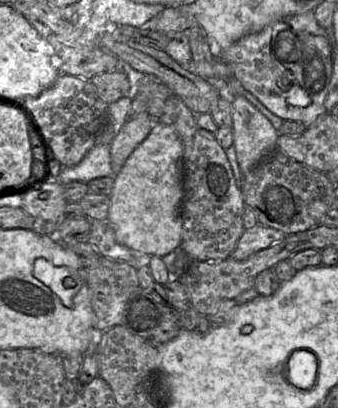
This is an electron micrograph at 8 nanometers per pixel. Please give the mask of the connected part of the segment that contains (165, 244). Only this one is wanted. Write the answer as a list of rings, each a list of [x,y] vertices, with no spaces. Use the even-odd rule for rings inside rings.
[[[156,120],[153,127],[147,137],[132,151],[132,153],[126,159],[124,165],[120,171],[114,175],[114,184],[112,188],[110,198],[110,207],[108,211],[108,221],[114,228],[115,237],[117,242],[130,248],[135,254],[138,255],[150,255],[163,257],[174,250],[180,249],[182,241],[182,216],[181,206],[184,196],[184,185],[183,185],[183,144],[182,141],[175,131],[175,129],[167,124],[161,123]]]

